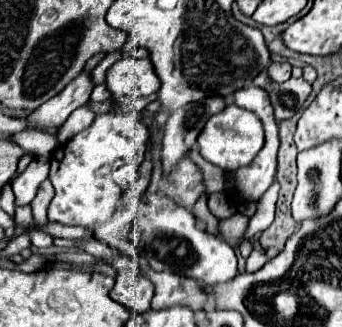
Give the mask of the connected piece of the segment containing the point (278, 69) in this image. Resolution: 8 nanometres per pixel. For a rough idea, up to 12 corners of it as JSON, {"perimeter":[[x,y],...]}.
{"perimeter":[[272,62],[268,76],[284,82],[292,76],[292,64]]}

